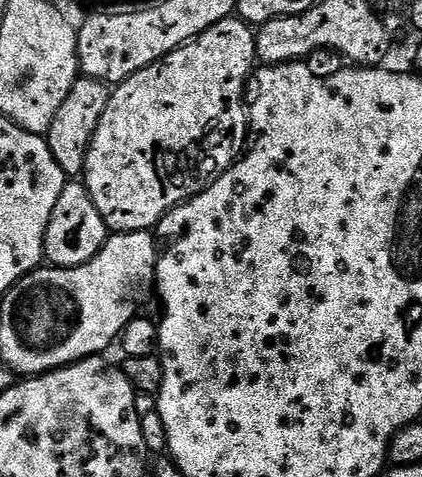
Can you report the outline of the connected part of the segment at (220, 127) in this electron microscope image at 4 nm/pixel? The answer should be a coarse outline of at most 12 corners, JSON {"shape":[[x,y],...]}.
{"shape":[[224,17],[109,94],[83,183],[149,231],[242,156],[254,30]]}

